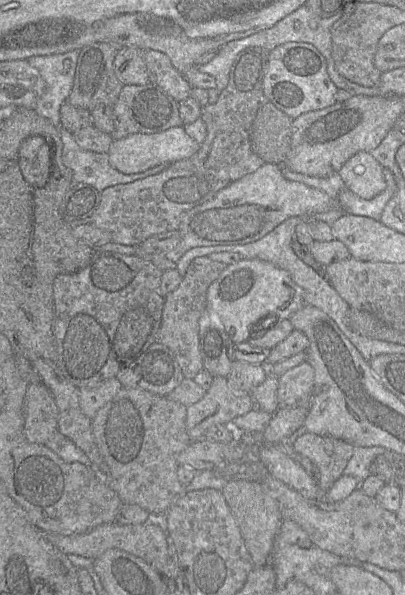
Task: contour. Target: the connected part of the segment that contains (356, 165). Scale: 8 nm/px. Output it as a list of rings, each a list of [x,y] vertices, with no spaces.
[[[360,151],[343,164],[338,174],[347,189],[363,199],[372,199],[386,188],[383,169],[369,152]]]

